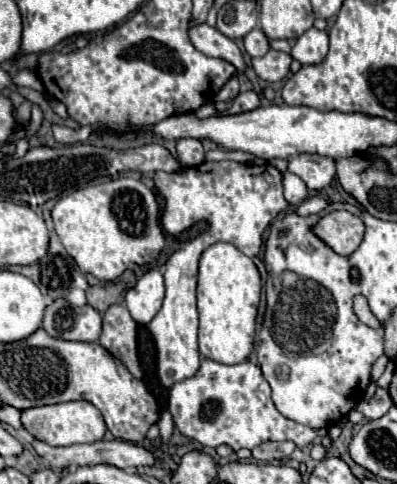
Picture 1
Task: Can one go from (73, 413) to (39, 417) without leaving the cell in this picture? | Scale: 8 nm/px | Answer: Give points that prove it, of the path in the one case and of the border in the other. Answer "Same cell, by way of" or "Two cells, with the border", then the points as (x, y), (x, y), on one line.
Same cell, by way of (56, 420)

